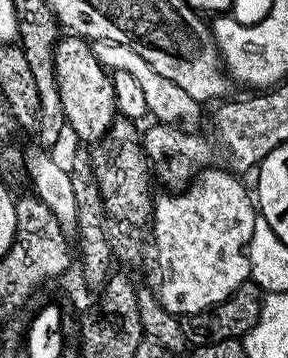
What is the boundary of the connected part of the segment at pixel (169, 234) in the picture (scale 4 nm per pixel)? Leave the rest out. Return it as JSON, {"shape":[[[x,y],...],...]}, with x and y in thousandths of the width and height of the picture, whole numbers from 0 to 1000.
{"shape":[[[722,464],[681,483],[674,500],[635,534],[611,531],[597,547],[545,545],[528,584],[528,648],[542,659],[542,696],[556,735],[549,813],[556,841],[590,877],[656,883],[764,849],[826,799],[851,793],[872,774],[872,737],[861,718],[861,682],[882,654],[885,615],[896,601],[878,550],[847,528],[830,489],[774,466]]]}

